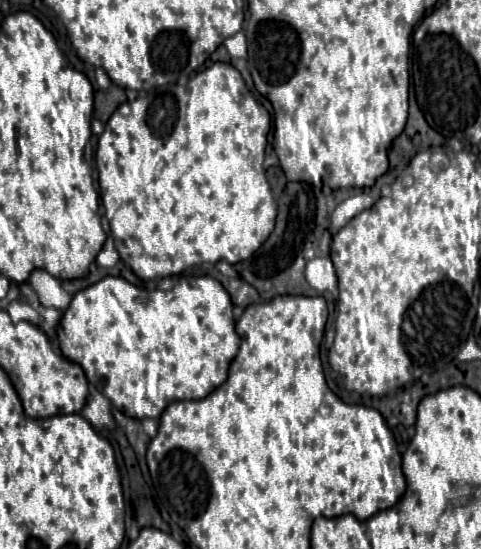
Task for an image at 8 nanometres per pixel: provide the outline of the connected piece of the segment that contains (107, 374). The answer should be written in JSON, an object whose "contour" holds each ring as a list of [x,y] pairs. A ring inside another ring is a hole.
{"contour":[[[104,277],[72,297],[58,325],[60,351],[78,363],[88,381],[112,401],[124,415],[134,419],[158,419],[172,401],[204,399],[226,381],[230,359],[238,355],[238,333],[232,299],[212,277],[180,277],[172,291],[138,289],[122,277]]]}

